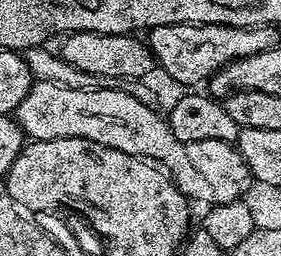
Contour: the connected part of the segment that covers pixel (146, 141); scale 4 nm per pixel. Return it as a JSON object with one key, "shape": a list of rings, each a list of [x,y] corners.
{"shape":[[[35,81],[30,86],[28,95],[24,95],[24,99],[20,99],[16,110],[16,120],[18,126],[23,131],[23,134],[30,141],[47,141],[48,139],[92,139],[92,143],[104,143],[104,147],[112,147],[116,151],[124,151],[128,155],[133,157],[145,157],[147,161],[151,163],[157,163],[168,174],[171,181],[178,186],[187,199],[191,202],[197,203],[197,201],[203,201],[203,206],[209,207],[211,205],[223,205],[224,203],[230,203],[242,198],[245,198],[246,192],[249,191],[249,187],[252,182],[250,176],[250,168],[248,163],[244,163],[244,155],[240,155],[240,151],[229,141],[192,141],[184,143],[180,139],[176,139],[176,135],[172,135],[172,127],[169,120],[165,116],[162,117],[153,108],[153,104],[136,99],[136,95],[126,87],[106,87],[110,89],[90,89],[91,87],[75,87],[72,85],[57,85],[51,81]]]}

